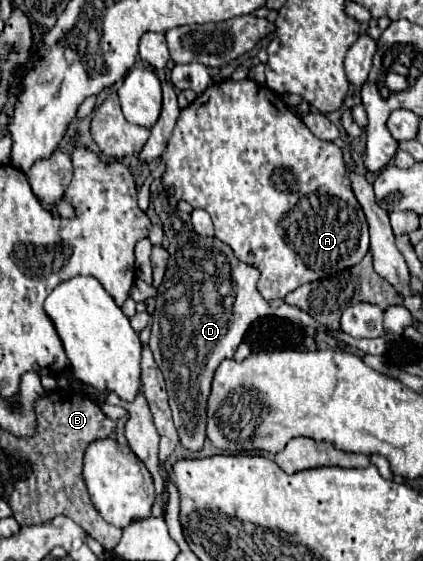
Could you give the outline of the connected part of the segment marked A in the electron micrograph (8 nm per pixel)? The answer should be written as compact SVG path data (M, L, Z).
M244 78L238 82L236 80L216 82L216 84L208 86L208 90L202 92L190 106L186 106L180 112L180 118L176 122L172 138L160 160L166 166L166 170L162 174L162 184L174 192L176 200L186 200L194 208L208 210L208 214L212 216L214 228L216 228L216 238L222 240L224 244L228 244L234 250L234 254L238 256L238 260L252 264L260 270L258 290L266 302L270 302L274 298L284 298L288 292L296 290L298 286L302 286L306 282L314 282L314 280L322 278L324 274L330 276L330 274L336 274L338 270L350 268L350 266L358 264L362 260L362 256L368 252L368 222L366 222L366 216L352 192L348 170L342 160L342 150L334 142L316 138L306 128L306 124L294 112L290 112L290 108L286 106L286 102L282 100L280 94L276 94L274 90L268 90L268 86L256 84L250 78Z

